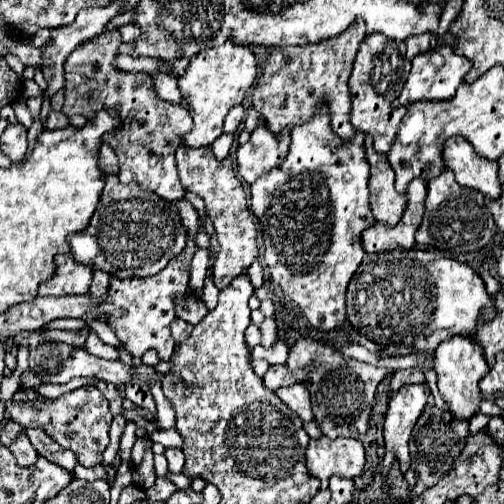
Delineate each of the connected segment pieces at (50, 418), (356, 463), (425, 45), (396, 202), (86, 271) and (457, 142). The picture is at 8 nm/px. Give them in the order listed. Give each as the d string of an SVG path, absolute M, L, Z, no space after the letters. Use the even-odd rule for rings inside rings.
M83 386L73 392L61 395L57 400L45 400L35 404L7 404L5 406L9 418L17 422L21 428L37 428L45 426L45 432L65 450L71 450L77 456L77 462L83 466L101 464L103 450L109 444L109 426L113 414L109 410L107 398L93 386Z
M327 438L311 440L307 446L307 470L311 476L319 478L321 490L329 486L331 476L355 478L363 472L365 448L355 438Z
M421 34L421 36L409 36L405 40L407 44L407 58L413 60L417 54L423 54L429 50L429 42L431 42L431 34Z
M365 136L365 158L371 166L369 192L371 192L371 210L379 222L397 224L405 212L405 194L395 190L395 172L389 166L383 154L377 154Z
M71 254L57 256L57 272L53 278L39 286L39 296L73 296L87 294L91 286L93 270L81 262L75 262Z
M451 136L443 144L441 158L445 162L445 168L455 172L455 178L461 186L479 190L489 198L499 198L501 184L497 180L497 162L489 162L477 156L465 138Z

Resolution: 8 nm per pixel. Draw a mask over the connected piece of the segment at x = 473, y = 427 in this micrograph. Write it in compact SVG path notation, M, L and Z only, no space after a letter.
M475 414L475 416L469 420L469 432L471 432L471 434L481 432L481 430L487 426L489 418L491 418L491 416L485 416L485 414Z

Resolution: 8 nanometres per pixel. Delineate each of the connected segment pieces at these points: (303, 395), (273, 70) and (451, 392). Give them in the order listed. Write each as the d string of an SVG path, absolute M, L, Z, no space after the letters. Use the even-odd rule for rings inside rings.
M291 384L287 388L281 388L275 392L303 422L313 420L313 408L311 408L311 396L309 388L305 384Z
M355 20L349 26L349 30L329 40L271 50L265 70L253 90L253 108L265 118L269 130L279 134L281 128L299 126L301 122L307 122L311 114L315 114L319 104L327 104L335 134L339 134L343 140L351 140L355 128L349 122L351 96L347 80L353 70L353 60L357 54L357 46L361 44L361 38L365 38L365 22Z
M453 336L441 342L435 350L435 372L439 378L439 392L449 404L451 412L457 418L469 420L481 402L481 390L477 384L489 372L489 366L483 360L483 348L475 342L473 336Z

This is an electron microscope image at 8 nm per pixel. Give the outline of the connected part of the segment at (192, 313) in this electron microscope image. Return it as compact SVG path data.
M187 294L175 296L175 314L177 314L177 318L181 318L181 320L193 324L193 326L197 326L205 318L207 312L209 310L205 308L205 302L201 298L191 296L191 294L189 296Z

